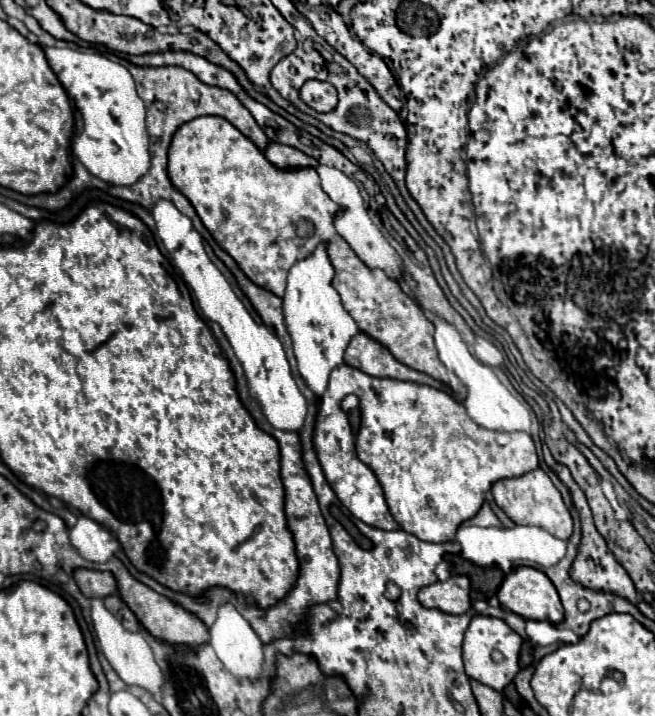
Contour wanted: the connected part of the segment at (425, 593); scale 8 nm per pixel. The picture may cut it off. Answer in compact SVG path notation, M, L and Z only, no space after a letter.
M465 575L449 577L445 583L437 581L419 591L419 601L423 607L439 609L449 615L461 615L471 609L469 599L469 579Z

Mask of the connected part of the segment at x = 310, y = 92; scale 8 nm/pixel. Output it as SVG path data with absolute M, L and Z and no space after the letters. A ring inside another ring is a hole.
M311 79L301 89L301 99L319 113L333 111L338 103L337 90L327 81Z

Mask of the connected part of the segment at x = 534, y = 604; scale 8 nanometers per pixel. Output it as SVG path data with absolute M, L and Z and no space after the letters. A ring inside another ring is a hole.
M519 567L515 571L511 571L505 581L501 583L497 597L501 601L503 607L507 607L509 611L521 615L523 619L533 619L533 621L549 621L549 623L561 623L565 613L563 613L563 605L561 599L557 595L555 585L551 585L551 579L533 567Z

